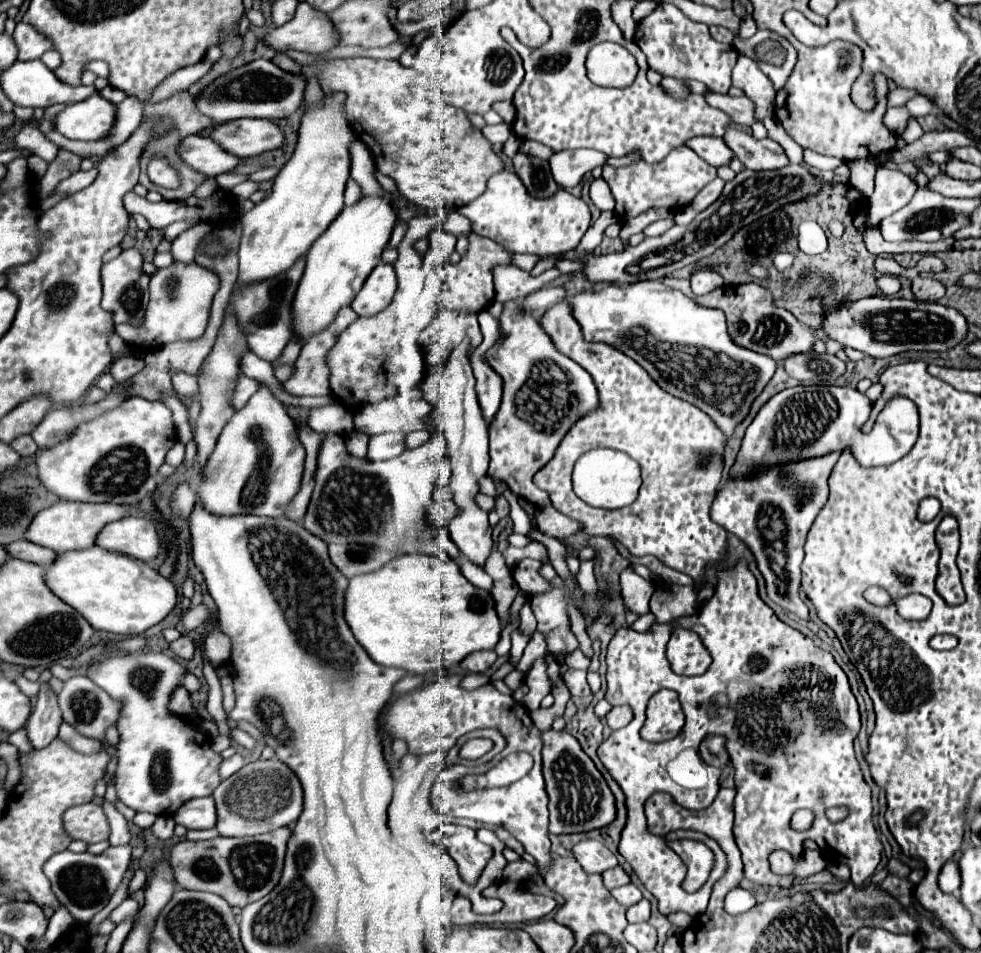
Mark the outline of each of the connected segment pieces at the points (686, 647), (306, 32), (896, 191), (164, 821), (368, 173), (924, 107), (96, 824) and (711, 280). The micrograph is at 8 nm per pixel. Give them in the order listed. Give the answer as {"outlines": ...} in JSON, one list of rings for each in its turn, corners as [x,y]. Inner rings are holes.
{"outlines":[[[[682,628],[674,630],[666,656],[672,664],[672,670],[679,675],[701,675],[710,666],[710,654],[704,648],[700,636]],[[674,650],[678,652],[678,656],[674,656]]],[[[305,1],[298,4],[294,18],[266,34],[264,42],[278,52],[290,48],[310,54],[322,54],[340,44],[340,34],[336,32],[328,14],[312,8]]],[[[878,166],[874,180],[876,188],[874,194],[870,196],[870,214],[866,220],[866,228],[874,228],[878,220],[906,206],[912,200],[914,192],[918,190],[910,176],[888,166]]],[[[160,816],[150,830],[152,830],[152,834],[154,834],[156,838],[160,838],[160,840],[172,838],[172,836],[174,836],[174,820],[172,820],[172,816]]],[[[352,142],[348,152],[350,152],[350,176],[362,186],[362,194],[382,192],[380,184],[374,180],[376,164],[370,150],[362,142]]],[[[914,96],[914,98],[910,98],[910,100],[906,102],[906,108],[910,110],[910,114],[912,114],[914,118],[918,118],[918,116],[928,114],[928,112],[934,108],[934,104],[930,104],[930,100],[926,100],[926,96]]],[[[94,802],[68,808],[64,812],[64,830],[72,840],[82,840],[86,844],[94,844],[110,838],[108,818],[102,806]]],[[[698,270],[690,276],[690,282],[692,282],[692,290],[696,296],[700,294],[710,294],[712,290],[720,288],[722,286],[722,278],[716,276],[716,272],[710,272],[710,270]]]]}

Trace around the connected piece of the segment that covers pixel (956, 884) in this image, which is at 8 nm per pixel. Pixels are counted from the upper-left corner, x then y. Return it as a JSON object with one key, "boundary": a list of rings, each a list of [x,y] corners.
{"boundary":[[[948,860],[940,874],[938,874],[938,884],[944,892],[950,892],[954,894],[958,888],[960,888],[960,876],[958,876],[958,864],[954,860]]]}

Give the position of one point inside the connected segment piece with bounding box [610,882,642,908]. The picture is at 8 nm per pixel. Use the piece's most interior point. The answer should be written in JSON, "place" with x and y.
{"place":[627,895]}

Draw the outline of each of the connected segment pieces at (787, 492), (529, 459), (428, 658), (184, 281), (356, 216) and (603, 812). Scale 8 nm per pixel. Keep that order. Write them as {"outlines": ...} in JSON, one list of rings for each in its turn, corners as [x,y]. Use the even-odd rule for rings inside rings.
{"outlines":[[[[832,452],[820,460],[804,460],[802,464],[786,464],[760,472],[754,480],[728,482],[710,508],[710,518],[742,538],[754,552],[758,568],[766,578],[769,598],[802,620],[810,620],[808,606],[800,598],[802,546],[814,518],[828,500],[828,476],[838,456],[838,452]]],[[[516,302],[504,304],[504,312],[500,318],[500,338],[484,354],[484,360],[504,382],[500,412],[488,426],[488,476],[506,482],[508,488],[516,496],[520,496],[518,504],[528,512],[534,524],[532,514],[534,506],[540,508],[540,496],[538,486],[534,486],[532,482],[532,476],[554,456],[562,434],[566,434],[570,424],[574,424],[578,416],[598,406],[596,386],[592,382],[592,376],[586,374],[584,368],[556,352],[550,336],[542,330],[542,326],[532,316],[522,314]],[[526,418],[532,418],[532,424]]],[[[422,554],[398,556],[374,572],[354,576],[348,582],[344,596],[344,620],[374,662],[390,668],[402,668],[412,674],[446,670],[460,664],[474,650],[494,648],[502,630],[490,592],[474,588],[462,572],[458,572],[458,564],[454,560],[444,562],[436,556]]],[[[174,260],[168,268],[160,268],[150,276],[150,304],[146,310],[146,324],[142,328],[116,326],[116,332],[130,346],[164,346],[180,340],[196,340],[204,334],[212,298],[220,288],[220,278],[210,268],[196,262],[184,264]]],[[[362,196],[356,204],[344,206],[328,230],[310,246],[306,270],[294,298],[294,332],[302,340],[308,340],[312,332],[330,324],[338,308],[352,302],[372,268],[380,264],[382,250],[388,246],[394,224],[396,210],[386,196]]],[[[542,732],[542,772],[550,804],[550,834],[576,834],[610,826],[616,820],[616,800],[604,776],[568,732]]]]}

